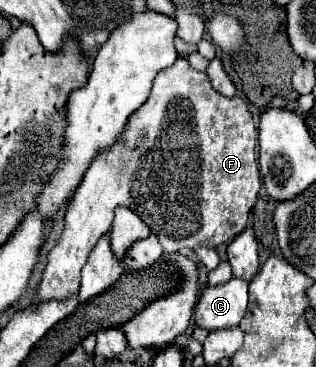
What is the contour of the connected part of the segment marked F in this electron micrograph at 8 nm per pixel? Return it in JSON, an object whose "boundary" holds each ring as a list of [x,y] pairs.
{"boundary":[[[178,58],[170,68],[160,70],[154,78],[148,100],[130,116],[122,138],[116,144],[98,154],[84,174],[72,202],[64,216],[64,232],[56,246],[48,254],[44,276],[36,288],[36,296],[30,306],[46,300],[64,300],[76,296],[80,290],[80,270],[88,260],[96,240],[110,230],[112,212],[116,206],[128,206],[134,210],[158,236],[164,254],[174,254],[180,248],[216,248],[230,242],[248,226],[250,210],[260,192],[260,172],[256,164],[256,140],[258,130],[254,118],[240,96],[226,98],[216,92],[206,76],[190,68],[186,58]]]}

